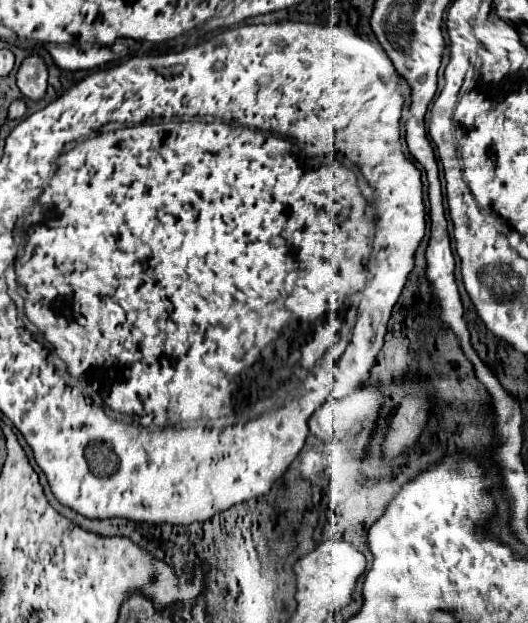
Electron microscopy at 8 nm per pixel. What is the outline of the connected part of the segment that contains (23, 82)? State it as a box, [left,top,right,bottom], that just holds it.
[17,55,47,101]

